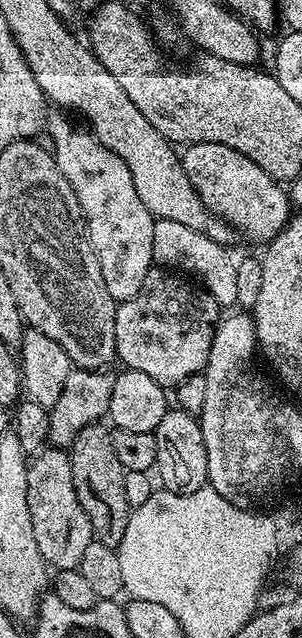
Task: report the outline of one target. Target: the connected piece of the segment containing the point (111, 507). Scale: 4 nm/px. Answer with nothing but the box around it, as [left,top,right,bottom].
[68,423,132,548]

